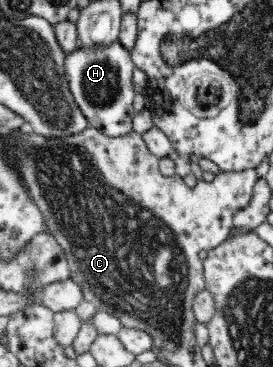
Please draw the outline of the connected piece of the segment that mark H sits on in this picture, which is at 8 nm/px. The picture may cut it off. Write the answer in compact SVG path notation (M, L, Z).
M118 41L110 48L79 48L65 58L65 78L82 115L88 120L89 127L96 128L105 136L125 136L133 132L133 119L137 114L132 103L135 96L133 70L135 65L131 53L127 52Z

